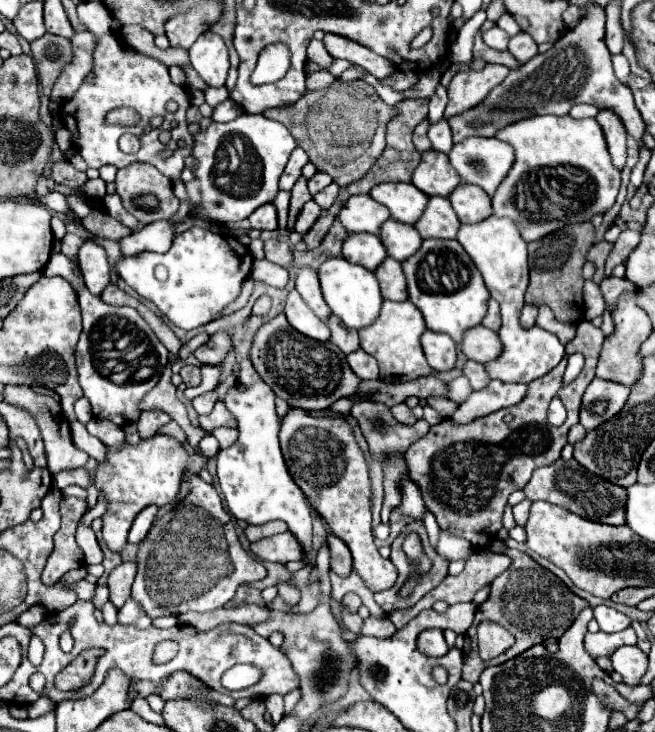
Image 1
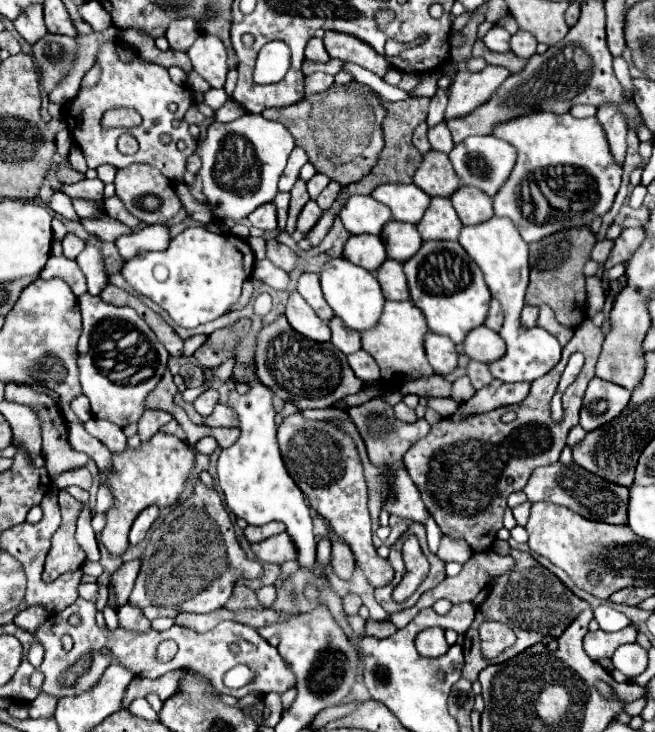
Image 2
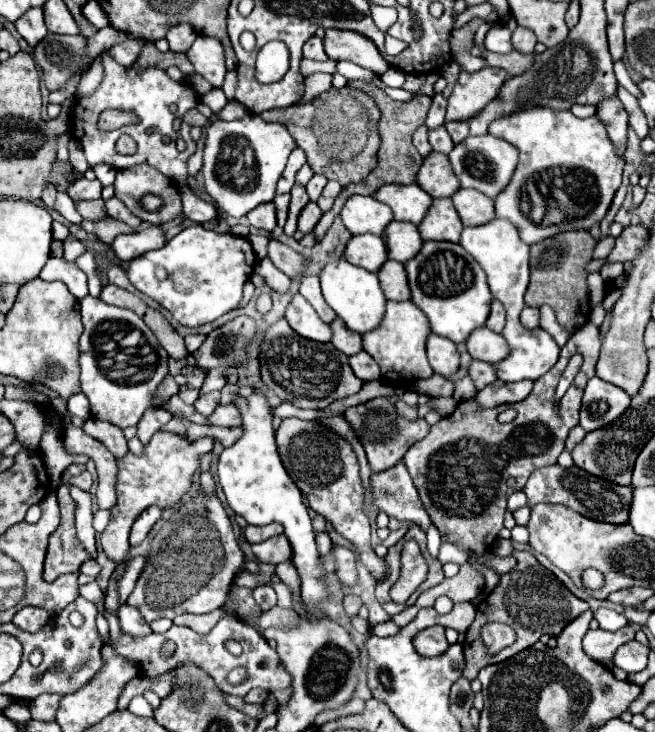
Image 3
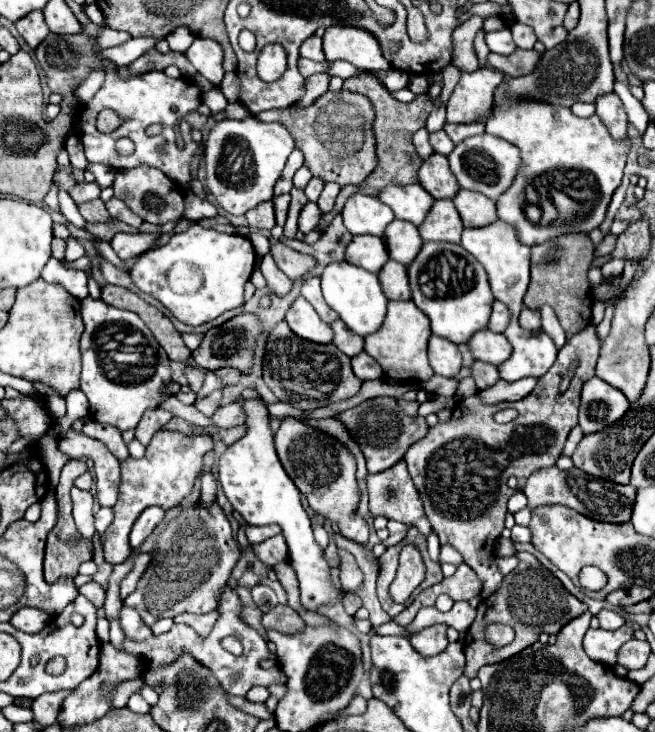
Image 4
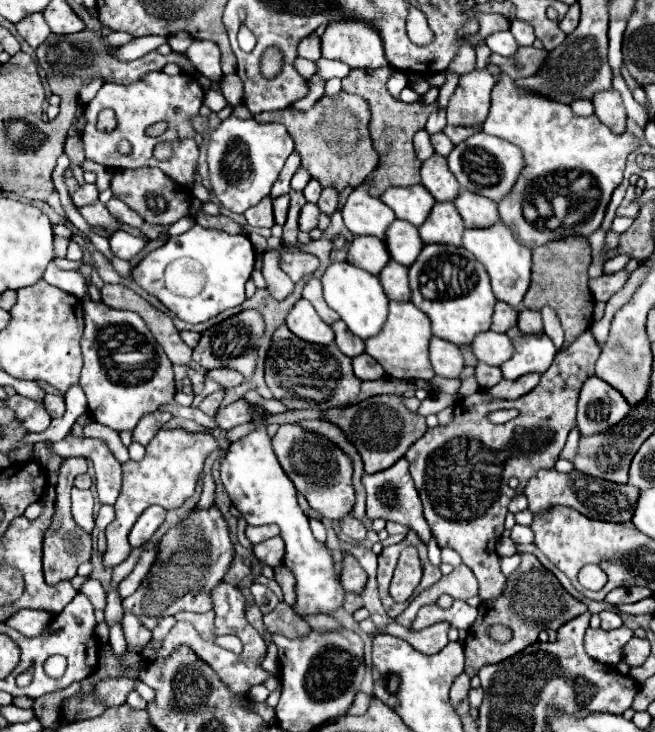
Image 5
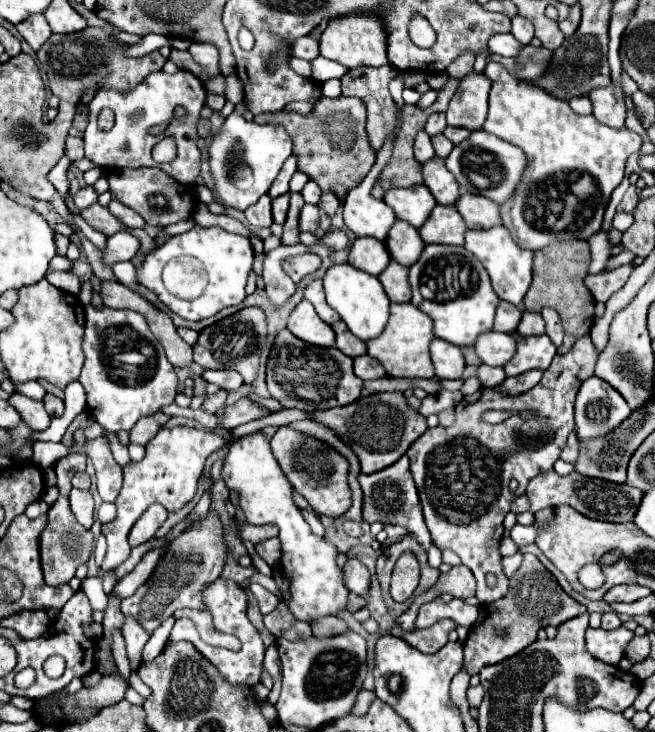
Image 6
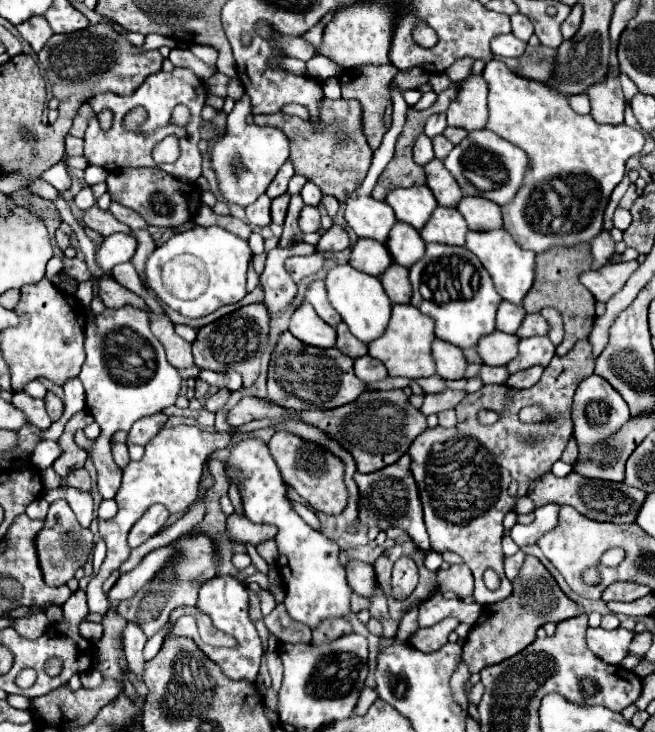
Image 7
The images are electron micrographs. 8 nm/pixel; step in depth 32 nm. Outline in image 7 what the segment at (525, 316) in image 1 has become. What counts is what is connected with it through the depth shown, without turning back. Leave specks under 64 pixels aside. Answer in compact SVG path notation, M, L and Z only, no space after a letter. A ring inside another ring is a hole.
M528 314L524 318L524 324L520 326L520 332L516 332L516 334L518 334L518 338L546 336L548 330L550 330L550 326L548 326L548 322L540 314Z

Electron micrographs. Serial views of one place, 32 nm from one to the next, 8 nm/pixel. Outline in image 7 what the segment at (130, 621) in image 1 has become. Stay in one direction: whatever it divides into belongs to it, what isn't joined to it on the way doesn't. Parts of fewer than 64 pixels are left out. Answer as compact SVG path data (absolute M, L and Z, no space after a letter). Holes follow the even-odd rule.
M128 624L124 630L124 654L126 654L126 662L130 672L138 678L138 682L142 682L142 672L144 672L144 656L142 656L142 648L146 644L146 636L144 632L140 632L140 628L136 628L136 624Z

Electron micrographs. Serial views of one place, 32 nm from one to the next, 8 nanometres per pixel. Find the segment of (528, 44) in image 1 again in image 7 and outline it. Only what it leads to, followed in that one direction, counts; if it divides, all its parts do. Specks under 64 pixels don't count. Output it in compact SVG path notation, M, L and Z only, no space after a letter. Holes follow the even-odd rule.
M518 12L518 14L512 14L510 20L512 20L512 34L514 34L516 38L528 42L528 38L530 38L532 32L534 32L532 22L528 20L528 16L524 16L524 14Z

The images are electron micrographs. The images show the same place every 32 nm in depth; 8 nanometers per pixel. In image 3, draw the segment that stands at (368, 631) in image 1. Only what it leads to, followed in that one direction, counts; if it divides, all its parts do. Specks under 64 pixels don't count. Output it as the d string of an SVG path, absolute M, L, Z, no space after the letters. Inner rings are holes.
M392 620L378 624L378 626L370 626L370 634L376 634L376 636L394 636L398 632L400 632L400 628Z

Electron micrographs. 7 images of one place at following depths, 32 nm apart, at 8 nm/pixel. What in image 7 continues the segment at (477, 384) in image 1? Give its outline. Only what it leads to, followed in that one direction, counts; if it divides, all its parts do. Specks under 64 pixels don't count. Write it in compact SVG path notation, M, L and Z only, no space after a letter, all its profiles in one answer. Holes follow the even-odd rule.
M482 366L480 370L480 378L484 380L484 384L504 384L510 378L510 372L506 366Z

